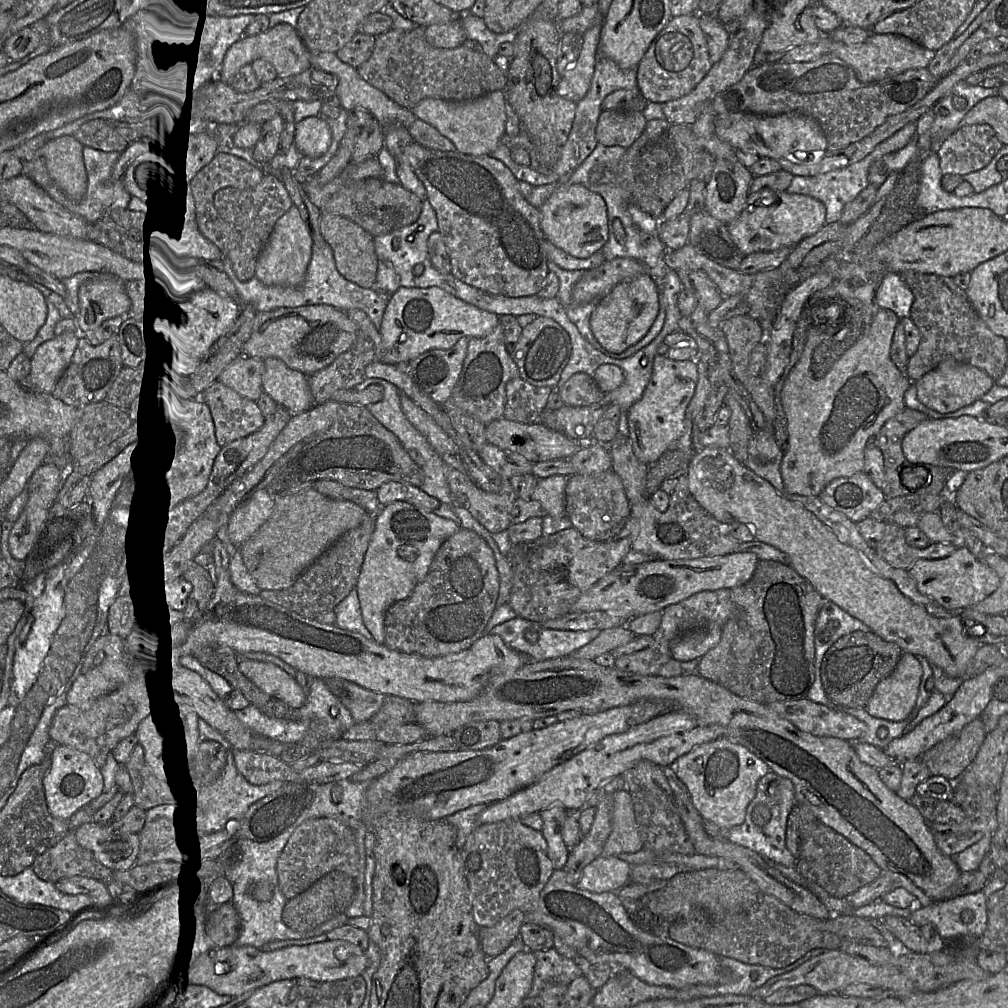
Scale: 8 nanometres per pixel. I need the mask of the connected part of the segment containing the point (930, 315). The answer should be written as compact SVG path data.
M913 270L903 271L899 275L913 293L909 317L921 333L918 349L907 362L907 377L916 382L940 362L951 358L985 371L994 381L999 379L1007 362L1006 339L987 327L973 308L966 292L953 282L953 277Z

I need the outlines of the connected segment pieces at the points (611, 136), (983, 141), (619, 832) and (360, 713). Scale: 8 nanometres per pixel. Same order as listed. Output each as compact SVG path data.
M612 109L601 112L596 127L598 144L628 148L643 132L646 119L641 111Z
M988 124L959 127L940 145L936 152L942 174L965 174L989 164L1003 144Z
M619 790L614 796L612 831L604 845L602 855L635 853L643 847L644 841L634 813L633 795L627 790Z
M339 677L324 678L333 695L350 711L355 723L370 720L383 705L386 695Z

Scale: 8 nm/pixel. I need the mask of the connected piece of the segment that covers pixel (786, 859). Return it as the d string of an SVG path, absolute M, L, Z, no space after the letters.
M770 770L759 779L755 797L746 809L743 823L723 832L723 835L732 843L754 851L770 863L795 867L798 859L787 849L785 838L787 820L793 806L793 783Z

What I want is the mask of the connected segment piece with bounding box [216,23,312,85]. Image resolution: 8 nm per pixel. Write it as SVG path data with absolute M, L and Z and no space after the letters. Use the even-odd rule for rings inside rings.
M282 23L253 37L243 35L226 52L216 77L223 83L230 85L239 69L244 65L251 64L256 59L270 62L279 77L294 76L311 67L311 55L312 53L303 43L296 27Z

